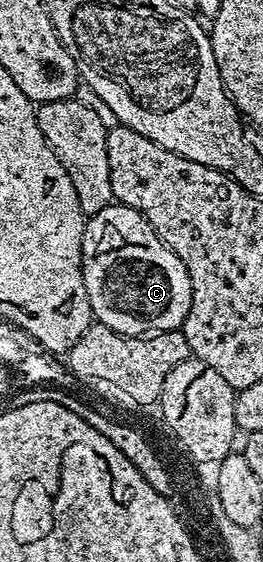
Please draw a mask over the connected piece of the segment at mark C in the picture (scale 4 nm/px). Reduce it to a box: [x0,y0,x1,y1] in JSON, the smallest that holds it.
[83,203,191,337]

